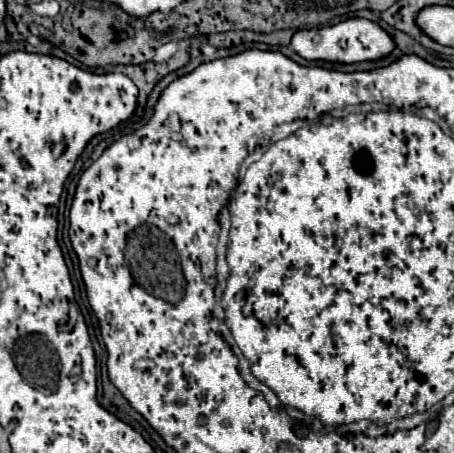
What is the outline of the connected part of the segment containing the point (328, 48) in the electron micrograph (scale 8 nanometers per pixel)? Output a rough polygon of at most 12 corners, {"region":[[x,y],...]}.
{"region":[[351,17],[301,29],[291,47],[307,61],[359,63],[389,55],[393,39]]}

